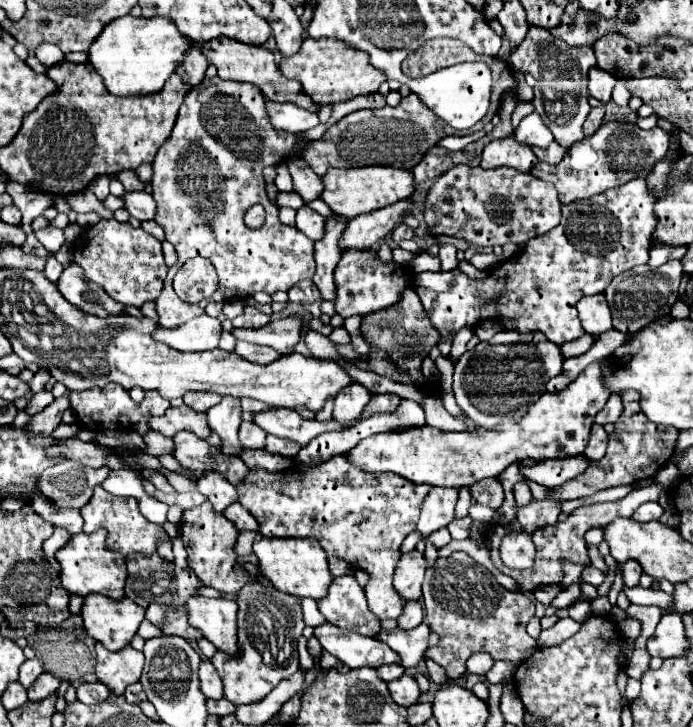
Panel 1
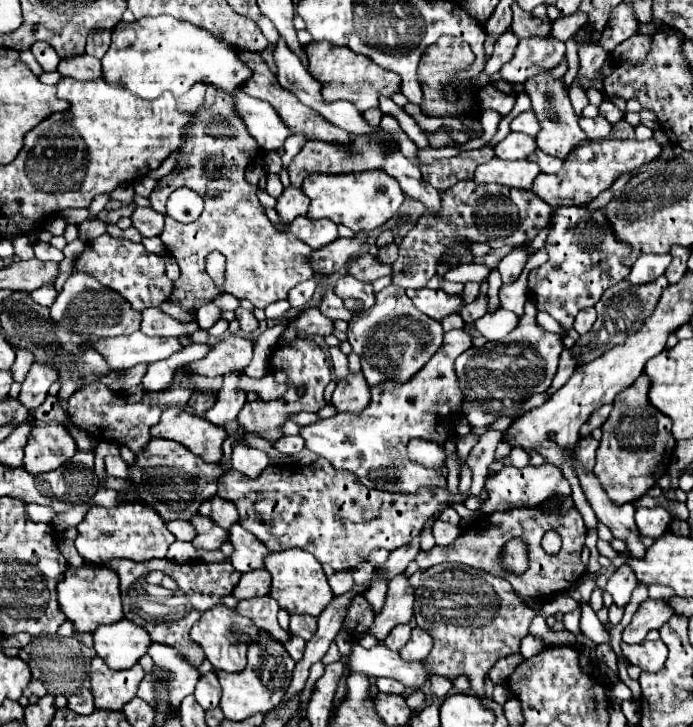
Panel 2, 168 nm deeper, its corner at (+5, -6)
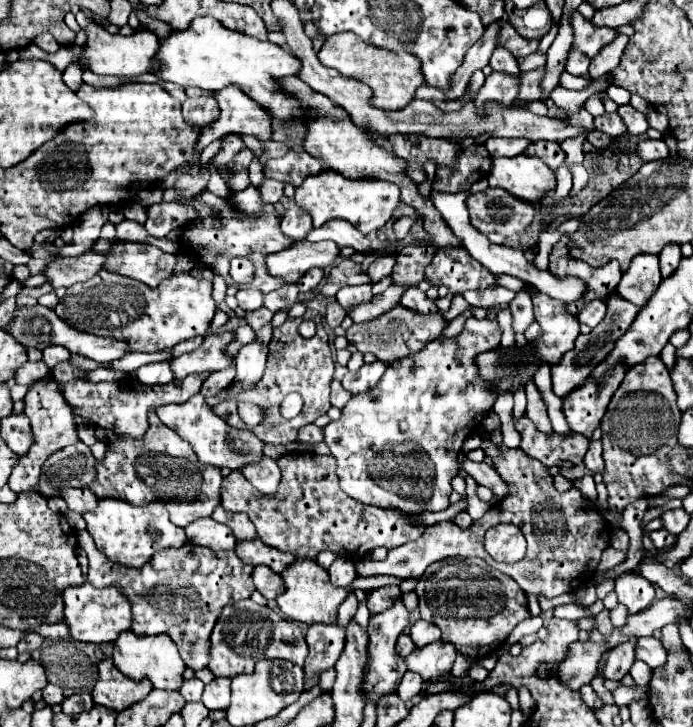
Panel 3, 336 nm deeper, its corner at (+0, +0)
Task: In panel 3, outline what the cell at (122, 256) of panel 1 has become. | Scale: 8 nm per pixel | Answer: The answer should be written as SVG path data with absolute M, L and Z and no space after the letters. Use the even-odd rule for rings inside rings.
M119 243L107 253L107 271L139 279L155 287L165 277L171 277L175 269L175 255L163 253L153 245L143 243Z

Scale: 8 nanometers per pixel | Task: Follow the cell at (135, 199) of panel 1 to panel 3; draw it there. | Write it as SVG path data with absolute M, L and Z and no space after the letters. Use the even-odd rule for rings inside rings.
M159 203L147 209L145 229L151 237L167 237L169 231L187 225L195 219L195 209L185 203Z

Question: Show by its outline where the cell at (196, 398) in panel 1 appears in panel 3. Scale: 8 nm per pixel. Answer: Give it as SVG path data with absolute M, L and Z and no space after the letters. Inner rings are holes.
M233 365L227 367L227 369L223 369L223 371L215 371L215 373L211 373L211 375L205 379L205 383L203 383L203 387L201 387L201 393L203 393L205 397L213 397L219 389L231 385L233 379L235 379L235 367L233 367Z

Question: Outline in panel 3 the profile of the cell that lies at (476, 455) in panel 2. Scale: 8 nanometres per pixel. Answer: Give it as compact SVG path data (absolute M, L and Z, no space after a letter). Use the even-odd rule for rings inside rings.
M287 453L277 459L283 473L279 493L275 497L255 497L255 489L241 471L231 471L221 485L221 505L233 513L247 513L257 527L259 539L279 551L295 553L299 559L317 561L319 551L333 551L343 559L363 559L375 547L393 549L415 541L423 535L423 527L409 523L409 515L361 505L341 491L335 477L335 459L317 453Z

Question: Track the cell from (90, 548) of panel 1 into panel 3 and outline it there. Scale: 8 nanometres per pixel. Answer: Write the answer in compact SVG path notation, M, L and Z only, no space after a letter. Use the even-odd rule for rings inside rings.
M85 583L75 589L65 589L63 601L65 601L65 619L63 621L69 627L71 637L77 641L113 643L119 637L119 633L131 629L131 605L115 587L95 589L89 583Z

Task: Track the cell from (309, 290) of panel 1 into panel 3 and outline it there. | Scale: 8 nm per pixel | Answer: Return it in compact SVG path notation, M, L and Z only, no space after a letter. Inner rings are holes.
M309 269L309 271L299 279L299 283L297 283L297 285L299 285L299 291L305 293L305 291L317 287L317 285L323 281L323 277L325 277L323 269Z

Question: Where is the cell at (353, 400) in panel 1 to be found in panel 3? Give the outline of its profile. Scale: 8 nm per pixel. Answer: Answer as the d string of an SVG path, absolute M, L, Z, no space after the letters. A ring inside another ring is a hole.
M375 361L371 365L363 365L359 371L349 371L343 377L343 387L349 393L365 393L367 389L373 389L377 381L383 377L387 365L383 361Z

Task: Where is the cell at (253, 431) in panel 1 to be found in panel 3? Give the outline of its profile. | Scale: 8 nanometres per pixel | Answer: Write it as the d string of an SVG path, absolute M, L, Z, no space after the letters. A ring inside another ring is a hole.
M263 457L259 463L247 465L247 469L241 469L243 475L247 477L247 481L261 493L267 497L273 497L277 493L279 481L281 481L281 471L277 467L277 463L269 457Z

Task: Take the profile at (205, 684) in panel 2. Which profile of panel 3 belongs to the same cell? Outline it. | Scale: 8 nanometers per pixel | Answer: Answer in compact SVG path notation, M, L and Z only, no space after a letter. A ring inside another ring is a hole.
M213 679L209 685L205 685L205 691L203 691L205 707L207 709L227 709L229 695L231 695L229 685L231 681L227 679Z

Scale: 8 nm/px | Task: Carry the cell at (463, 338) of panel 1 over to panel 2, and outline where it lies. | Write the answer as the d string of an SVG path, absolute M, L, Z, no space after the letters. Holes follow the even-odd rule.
M496 309L494 313L486 313L484 317L480 317L478 321L466 323L462 329L472 335L474 331L478 331L480 335L484 335L486 339L502 339L506 337L514 327L518 325L518 317L508 311L508 309Z

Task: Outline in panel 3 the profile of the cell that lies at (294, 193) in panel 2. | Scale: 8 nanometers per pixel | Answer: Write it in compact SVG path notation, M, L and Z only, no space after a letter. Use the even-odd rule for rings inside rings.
M289 197L281 199L283 207L285 207L285 217L281 221L281 231L285 237L289 237L293 243L305 241L307 233L311 231L311 217L307 217L307 213L303 213L303 209L299 209L299 205L295 205L295 201L291 201Z

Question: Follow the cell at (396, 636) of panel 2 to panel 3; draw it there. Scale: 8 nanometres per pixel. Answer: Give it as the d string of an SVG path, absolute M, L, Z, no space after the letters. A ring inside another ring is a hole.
M401 635L399 637L399 641L397 641L397 653L401 655L401 657L407 657L409 653L413 653L417 647L415 647L415 643L411 641L411 637L409 635Z

